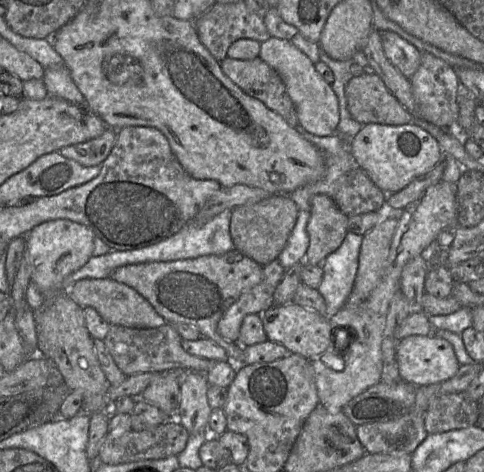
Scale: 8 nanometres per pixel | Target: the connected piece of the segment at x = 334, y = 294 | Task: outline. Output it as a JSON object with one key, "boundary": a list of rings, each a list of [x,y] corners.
{"boundary":[[[348,231],[337,250],[322,262],[323,279],[318,287],[326,304],[326,315],[341,310],[350,296],[358,269],[363,235]]]}

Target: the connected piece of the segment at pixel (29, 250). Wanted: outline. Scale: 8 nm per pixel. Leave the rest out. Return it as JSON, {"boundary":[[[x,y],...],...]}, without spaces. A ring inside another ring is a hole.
{"boundary":[[[68,219],[44,222],[25,235],[24,259],[29,265],[31,282],[34,282],[44,295],[44,304],[52,300],[52,295],[62,291],[62,283],[67,276],[89,261],[92,257],[95,237],[91,228]]]}

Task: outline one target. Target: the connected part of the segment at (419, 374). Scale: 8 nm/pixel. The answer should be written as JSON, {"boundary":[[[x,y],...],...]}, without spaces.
{"boundary":[[[412,335],[397,341],[395,349],[401,381],[413,386],[443,383],[452,378],[460,367],[453,346],[435,335]]]}

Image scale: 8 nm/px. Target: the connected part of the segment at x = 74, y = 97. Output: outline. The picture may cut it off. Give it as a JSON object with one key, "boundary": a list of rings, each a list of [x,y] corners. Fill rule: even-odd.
{"boundary":[[[64,64],[46,68],[43,82],[47,89],[47,96],[62,98],[75,105],[85,105],[82,93]]]}

